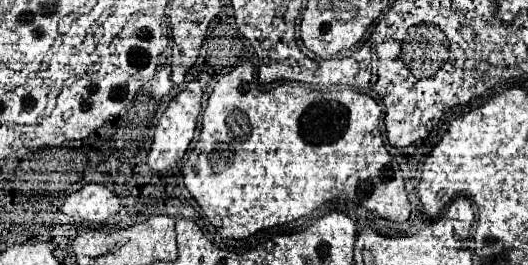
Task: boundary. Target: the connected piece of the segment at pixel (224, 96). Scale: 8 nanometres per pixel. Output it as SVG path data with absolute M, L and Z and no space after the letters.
M243 61L219 77L201 120L199 141L183 166L183 183L201 205L211 225L227 239L245 239L261 229L291 223L335 197L357 201L375 215L397 223L409 217L411 207L399 163L393 161L393 155L383 143L379 125L381 105L367 93L355 89L311 91L305 85L289 81L267 91L257 81L251 61Z

